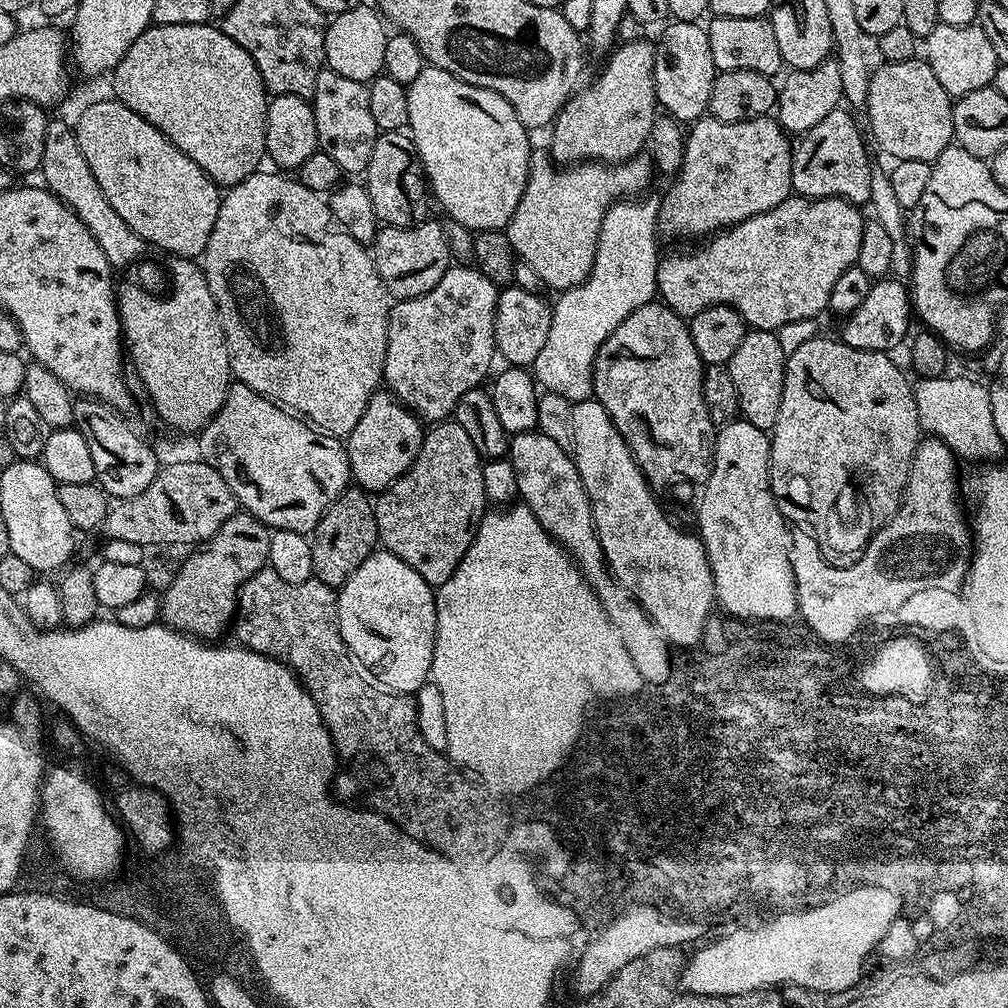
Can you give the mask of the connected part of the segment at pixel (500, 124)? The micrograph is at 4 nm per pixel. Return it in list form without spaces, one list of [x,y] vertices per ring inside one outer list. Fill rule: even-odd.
[[[425,66],[422,74],[407,84],[408,90],[408,128],[416,154],[420,158],[424,175],[430,181],[430,192],[444,207],[447,219],[466,226],[469,232],[495,232],[507,229],[518,202],[528,181],[528,167],[532,161],[534,145],[528,141],[529,129],[518,122],[514,106],[494,90],[474,86],[465,80],[459,80],[441,68]]]

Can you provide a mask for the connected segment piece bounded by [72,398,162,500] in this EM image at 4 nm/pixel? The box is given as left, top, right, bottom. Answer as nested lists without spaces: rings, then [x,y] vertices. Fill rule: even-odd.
[[[76,398],[72,401],[72,424],[76,431],[86,438],[90,446],[90,458],[96,471],[95,483],[99,484],[109,497],[116,500],[134,498],[154,482],[160,471],[161,461],[156,461],[156,452],[119,416],[110,404],[91,398]]]

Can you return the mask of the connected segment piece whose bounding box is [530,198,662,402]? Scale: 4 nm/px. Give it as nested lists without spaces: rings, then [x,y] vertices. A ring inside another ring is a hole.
[[[625,198],[611,204],[602,218],[594,266],[583,282],[559,293],[551,305],[550,330],[542,350],[530,365],[535,381],[544,392],[553,392],[571,402],[592,396],[592,367],[598,350],[638,306],[657,299],[656,271],[661,253],[656,253],[659,203],[654,199]]]

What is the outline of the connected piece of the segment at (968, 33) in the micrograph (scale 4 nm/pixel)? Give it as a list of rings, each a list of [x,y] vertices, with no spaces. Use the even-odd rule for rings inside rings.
[[[940,23],[934,26],[934,30],[930,30],[930,34],[923,37],[922,52],[930,70],[934,70],[934,78],[942,82],[942,90],[946,90],[953,98],[970,94],[970,90],[989,87],[998,67],[994,46],[977,23],[964,26]]]

